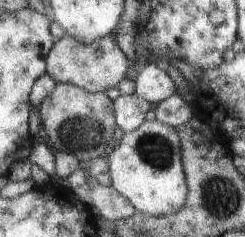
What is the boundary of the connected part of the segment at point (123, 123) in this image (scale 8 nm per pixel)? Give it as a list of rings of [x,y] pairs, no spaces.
[[[137,93],[121,94],[115,101],[118,126],[125,134],[141,128],[147,119],[153,116],[156,107]]]

